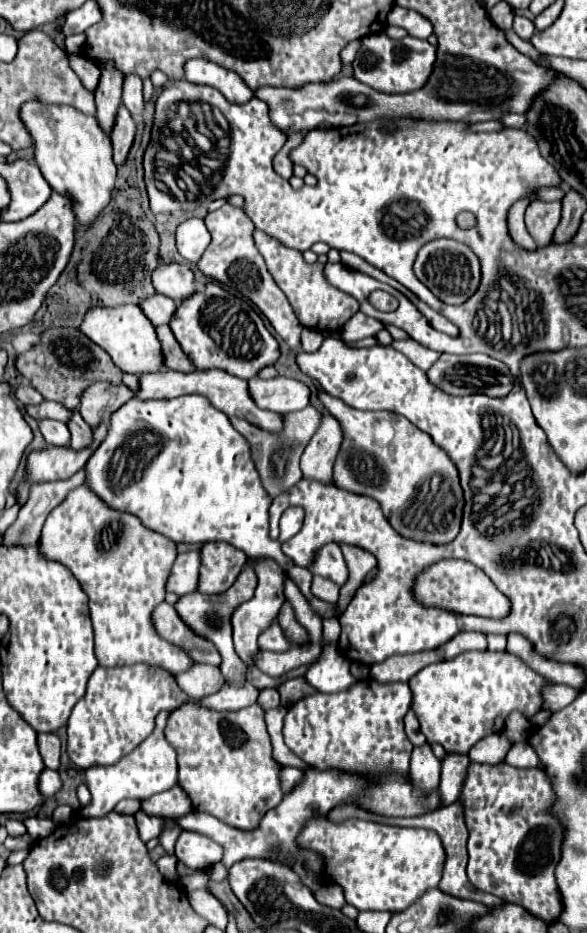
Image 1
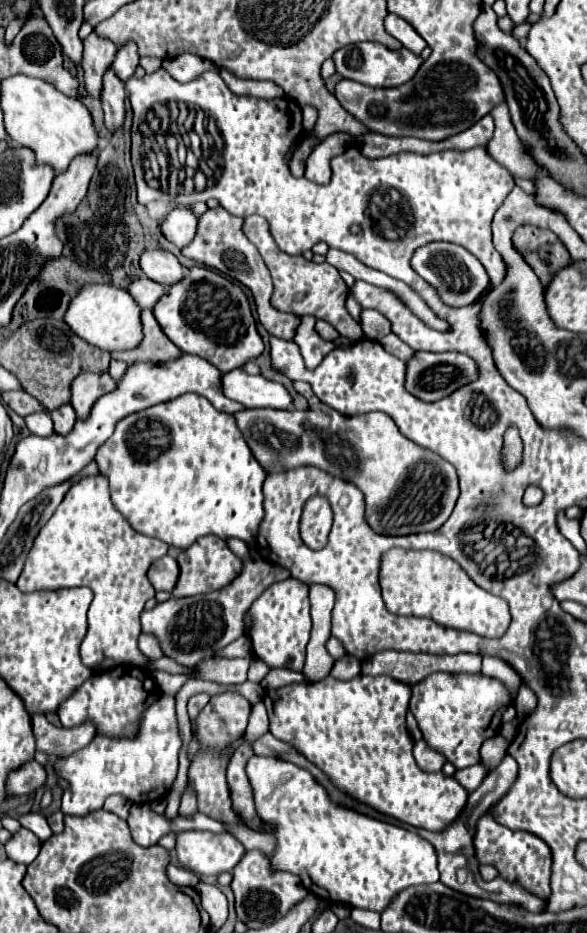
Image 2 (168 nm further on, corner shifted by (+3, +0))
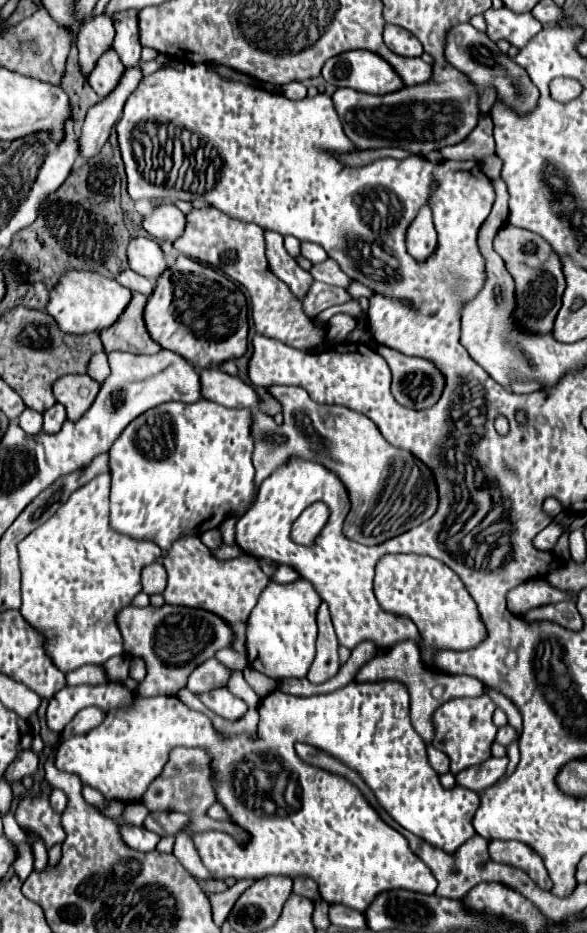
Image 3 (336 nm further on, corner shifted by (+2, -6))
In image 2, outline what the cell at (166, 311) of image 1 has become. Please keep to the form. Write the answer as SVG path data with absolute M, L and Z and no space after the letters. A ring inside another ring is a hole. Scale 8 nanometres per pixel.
M140 276L140 278L132 280L130 286L128 286L128 292L130 292L132 298L140 304L140 308L144 308L144 306L152 308L152 306L162 298L164 290L166 290L166 288L164 288L162 284L154 282L154 280L146 278L146 276Z

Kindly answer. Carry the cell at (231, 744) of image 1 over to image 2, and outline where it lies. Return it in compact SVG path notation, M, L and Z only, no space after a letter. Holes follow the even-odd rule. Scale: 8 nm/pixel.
M222 692L210 696L210 702L206 708L200 712L196 726L200 734L200 742L204 742L204 750L200 752L200 758L190 764L188 770L188 782L192 782L192 788L198 794L198 810L210 818L216 818L218 822L232 822L232 824L242 824L236 812L232 810L230 802L230 790L226 784L226 766L228 758L224 758L224 750L244 734L246 724L250 716L250 702L238 694L238 692Z

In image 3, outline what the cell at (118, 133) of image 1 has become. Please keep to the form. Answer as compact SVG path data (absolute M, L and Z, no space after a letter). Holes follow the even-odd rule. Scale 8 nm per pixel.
M109 50L99 58L97 68L89 74L89 84L101 98L105 98L113 92L113 86L119 84L123 72L125 72L125 68L123 68L119 56L115 54L115 50Z

